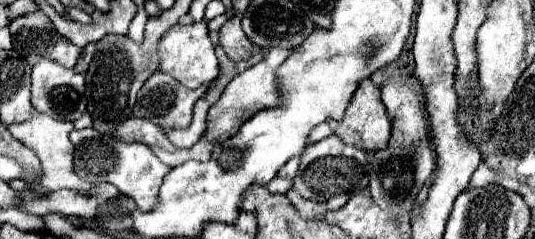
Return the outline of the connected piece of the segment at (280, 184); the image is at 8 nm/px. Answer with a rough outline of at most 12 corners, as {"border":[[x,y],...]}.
{"border":[[273,179],[267,185],[271,193],[287,193],[293,179]]}

